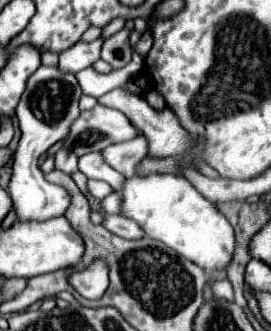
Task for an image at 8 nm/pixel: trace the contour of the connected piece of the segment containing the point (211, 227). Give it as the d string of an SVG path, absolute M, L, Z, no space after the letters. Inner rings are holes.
M153 172L153 174L147 174L147 176L137 176L135 174L133 178L127 178L125 184L121 186L121 216L137 222L141 226L141 230L145 232L145 236L149 236L153 240L161 240L163 244L177 250L187 260L205 268L207 272L217 270L217 268L225 270L231 256L233 256L235 236L233 236L233 228L227 222L227 218L191 182L187 182L185 178L181 178L177 174Z

